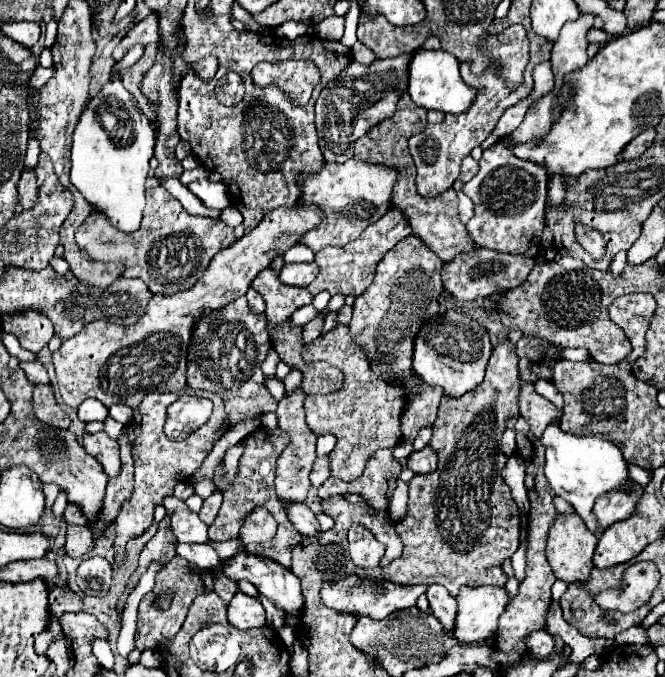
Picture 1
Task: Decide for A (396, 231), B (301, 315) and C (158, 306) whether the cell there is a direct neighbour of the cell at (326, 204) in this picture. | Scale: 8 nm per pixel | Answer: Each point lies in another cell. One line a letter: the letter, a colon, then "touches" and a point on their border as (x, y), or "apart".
A: touches (359, 236)
B: apart
C: touches (319, 224)

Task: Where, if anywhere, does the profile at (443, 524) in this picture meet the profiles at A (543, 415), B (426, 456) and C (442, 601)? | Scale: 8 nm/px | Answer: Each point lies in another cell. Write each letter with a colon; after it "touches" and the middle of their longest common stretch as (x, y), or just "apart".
A: touches (518, 398)
B: touches (437, 462)
C: touches (443, 587)

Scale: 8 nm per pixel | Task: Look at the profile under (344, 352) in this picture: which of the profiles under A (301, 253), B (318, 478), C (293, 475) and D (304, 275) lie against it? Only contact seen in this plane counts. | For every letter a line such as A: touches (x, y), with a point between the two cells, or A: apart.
A: apart
B: touches (329, 466)
C: touches (305, 417)
D: apart

